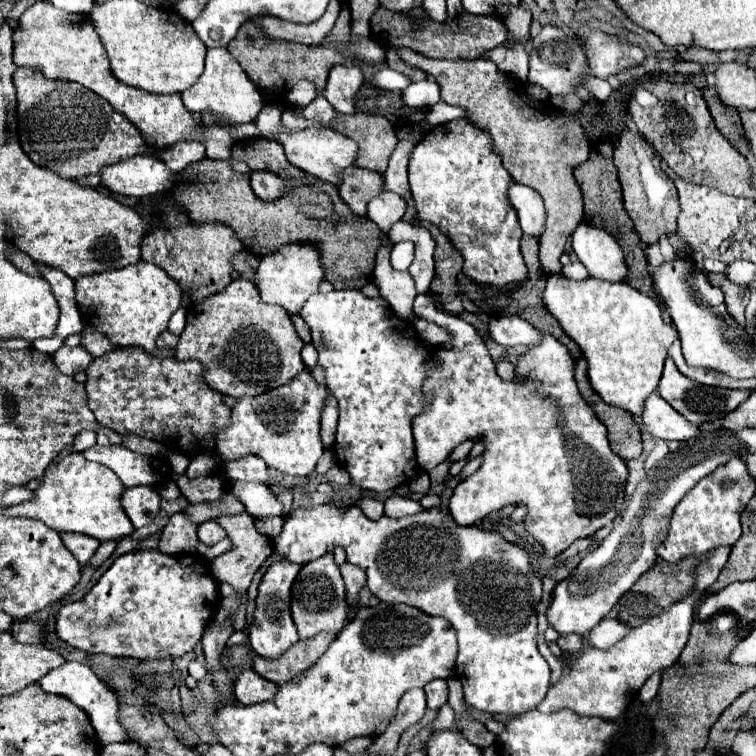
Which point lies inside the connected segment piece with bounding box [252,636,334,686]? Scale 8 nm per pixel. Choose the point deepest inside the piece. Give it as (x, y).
(305, 653)

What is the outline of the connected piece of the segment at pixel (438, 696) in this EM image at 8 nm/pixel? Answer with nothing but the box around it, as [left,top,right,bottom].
[424,680,448,710]

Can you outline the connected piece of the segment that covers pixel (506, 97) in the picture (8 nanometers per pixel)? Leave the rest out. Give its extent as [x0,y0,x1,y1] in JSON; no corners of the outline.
[398,48,590,274]

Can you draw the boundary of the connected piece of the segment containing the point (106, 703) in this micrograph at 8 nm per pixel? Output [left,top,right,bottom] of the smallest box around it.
[36,662,128,744]

